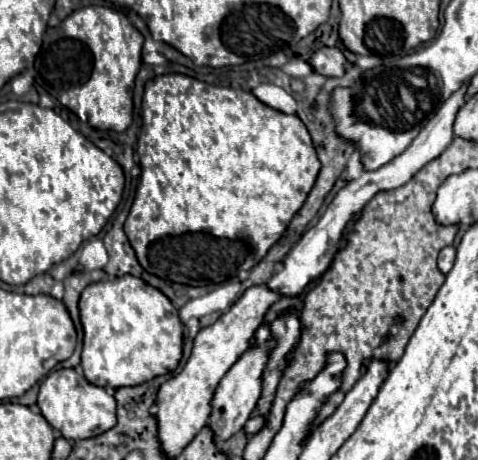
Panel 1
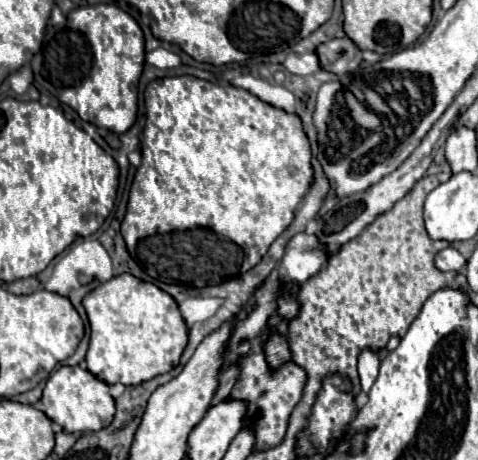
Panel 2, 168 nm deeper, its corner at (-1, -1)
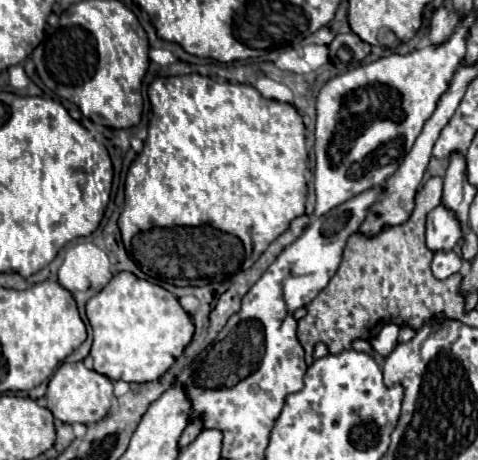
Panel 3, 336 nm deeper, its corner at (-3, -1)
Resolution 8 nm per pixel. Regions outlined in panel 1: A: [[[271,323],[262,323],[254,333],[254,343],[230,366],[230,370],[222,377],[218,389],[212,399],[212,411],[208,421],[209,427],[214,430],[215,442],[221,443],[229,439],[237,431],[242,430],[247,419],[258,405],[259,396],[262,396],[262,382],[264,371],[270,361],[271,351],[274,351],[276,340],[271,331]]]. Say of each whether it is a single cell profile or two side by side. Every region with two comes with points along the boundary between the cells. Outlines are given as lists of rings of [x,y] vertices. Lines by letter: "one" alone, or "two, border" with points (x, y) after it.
A: one

